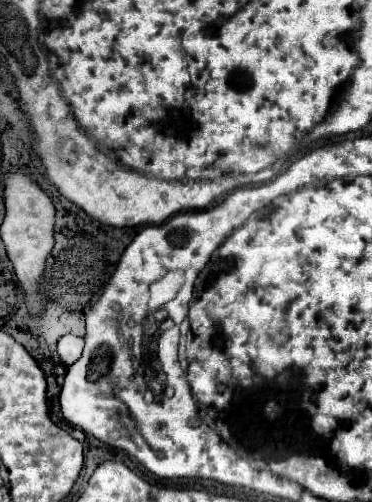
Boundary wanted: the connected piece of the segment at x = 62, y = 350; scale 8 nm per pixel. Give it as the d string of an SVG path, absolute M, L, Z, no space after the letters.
M65 334L57 344L57 352L59 352L63 364L67 364L67 366L73 364L83 352L83 338L73 336L73 334Z

